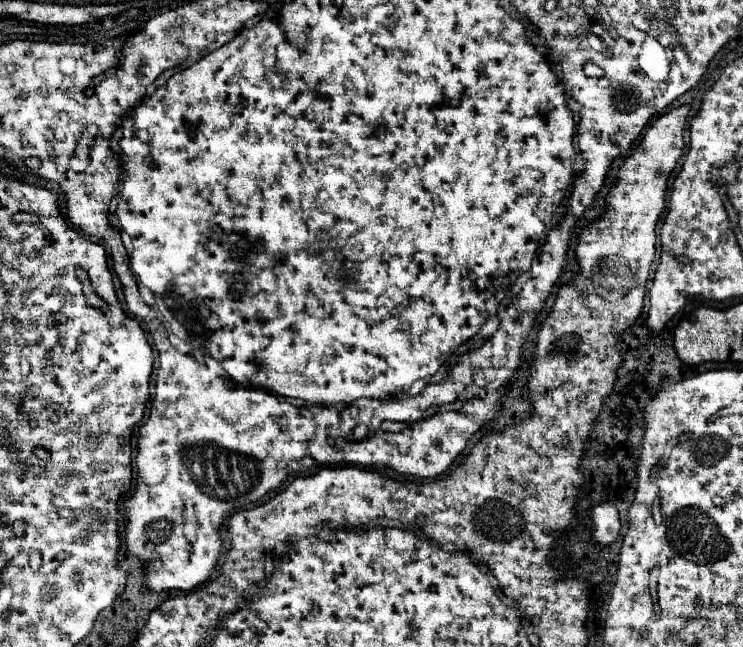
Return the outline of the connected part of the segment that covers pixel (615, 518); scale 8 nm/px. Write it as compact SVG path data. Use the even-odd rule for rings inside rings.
M605 502L605 504L595 506L591 510L591 520L595 524L595 528L593 528L593 542L595 544L605 546L605 544L611 544L619 536L621 522L619 522L619 512L613 504Z

